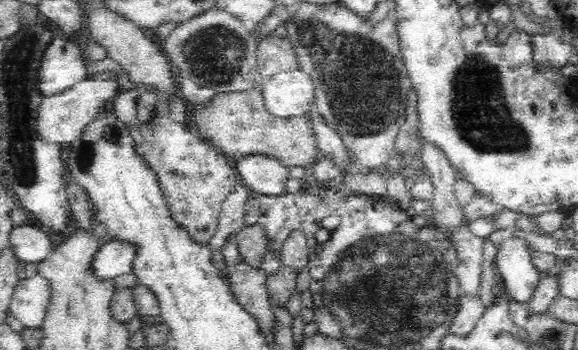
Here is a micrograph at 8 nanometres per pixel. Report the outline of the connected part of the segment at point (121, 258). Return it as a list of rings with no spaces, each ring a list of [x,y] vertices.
[[[120,237],[111,238],[96,254],[96,272],[102,278],[112,278],[127,274],[134,269],[138,256],[138,243]]]

